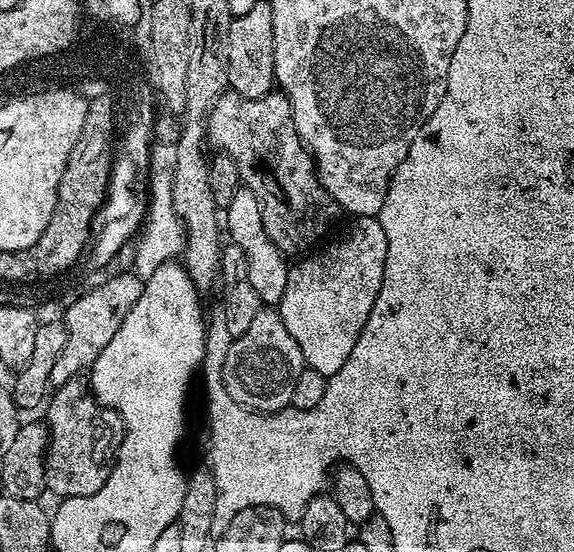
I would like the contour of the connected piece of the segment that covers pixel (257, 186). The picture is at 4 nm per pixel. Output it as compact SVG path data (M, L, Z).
M275 90L260 98L222 95L206 117L206 134L209 143L213 147L215 144L219 153L230 156L232 162L236 162L236 170L240 170L244 187L252 190L252 194L256 194L256 202L260 202L260 214L264 218L264 230L268 230L268 238L276 242L282 253L305 253L323 239L321 236L325 234L326 227L334 220L336 205L320 182L314 158L296 130L290 103L281 90Z

